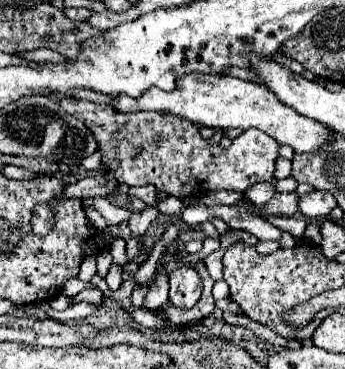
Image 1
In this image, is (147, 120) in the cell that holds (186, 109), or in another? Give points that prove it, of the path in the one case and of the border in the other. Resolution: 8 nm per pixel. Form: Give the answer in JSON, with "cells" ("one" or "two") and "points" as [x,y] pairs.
{"cells":"two","points":[[112,106],[120,113],[137,113],[145,110],[157,111],[180,117],[180,119],[185,119],[195,124]]}

